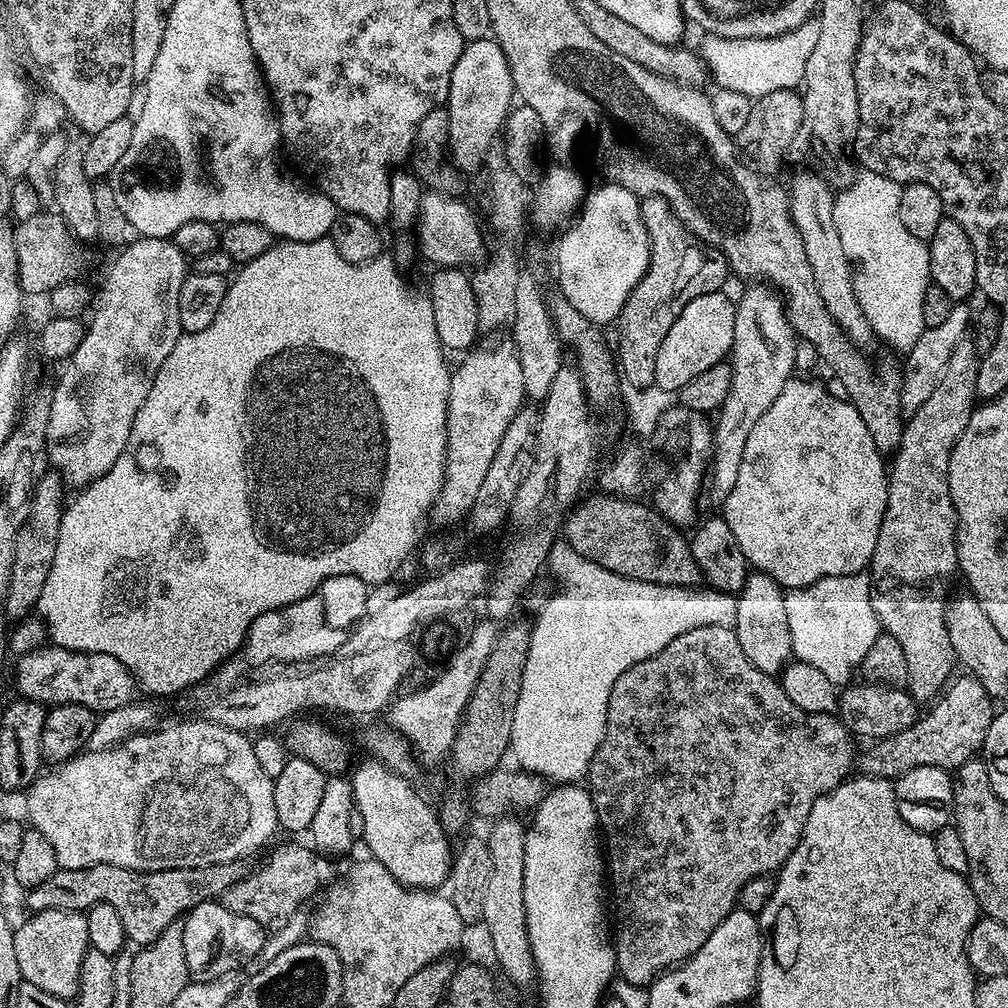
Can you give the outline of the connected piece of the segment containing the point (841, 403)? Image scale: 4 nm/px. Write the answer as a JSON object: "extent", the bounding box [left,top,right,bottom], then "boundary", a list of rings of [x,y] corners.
{"extent":[722,380,889,590],"boundary":[[[788,380],[786,386],[782,386],[782,394],[774,398],[770,410],[766,410],[766,414],[762,414],[762,418],[754,422],[754,430],[750,430],[750,436],[746,438],[746,450],[742,450],[738,480],[734,482],[734,488],[730,490],[722,505],[724,521],[728,523],[730,530],[734,530],[734,538],[738,538],[738,546],[742,546],[742,554],[749,565],[755,571],[765,572],[770,578],[774,578],[785,590],[805,588],[827,576],[853,576],[856,572],[864,572],[869,567],[878,542],[880,527],[883,526],[889,481],[885,457],[878,450],[878,446],[874,446],[870,430],[866,430],[866,422],[862,422],[862,414],[858,414],[851,400],[837,396],[831,396],[822,385],[811,384],[808,380]]]}

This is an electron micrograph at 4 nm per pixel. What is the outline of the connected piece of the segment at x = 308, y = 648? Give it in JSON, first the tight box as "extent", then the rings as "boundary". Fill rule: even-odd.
{"extent":[208,594,348,693],"boundary":[[[318,594],[307,596],[285,607],[259,615],[251,623],[237,655],[229,656],[208,678],[217,693],[232,691],[245,676],[248,666],[256,668],[270,662],[302,662],[321,659],[341,651],[348,640],[347,629],[330,626],[324,616],[324,605]]]}

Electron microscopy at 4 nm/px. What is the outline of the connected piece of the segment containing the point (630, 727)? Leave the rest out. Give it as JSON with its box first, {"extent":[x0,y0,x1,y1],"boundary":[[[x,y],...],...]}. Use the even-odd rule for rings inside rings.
{"extent":[586,626,858,986],"boundary":[[[698,626],[694,630],[686,630],[686,634],[678,634],[678,638],[674,638],[674,642],[670,642],[662,650],[658,650],[658,654],[654,654],[650,658],[646,658],[642,662],[630,666],[630,670],[626,670],[620,675],[618,682],[614,682],[614,686],[610,690],[604,737],[598,746],[596,757],[590,762],[586,777],[586,787],[588,793],[592,795],[594,810],[596,811],[596,823],[599,831],[602,833],[603,843],[606,845],[606,872],[610,877],[610,900],[611,903],[612,900],[616,903],[614,947],[616,949],[616,970],[619,979],[630,982],[631,984],[648,986],[651,985],[657,976],[683,964],[685,960],[689,960],[704,945],[706,938],[710,938],[710,934],[714,934],[714,930],[718,930],[720,923],[734,911],[737,907],[736,899],[738,898],[738,894],[742,890],[742,886],[746,886],[746,882],[750,882],[750,878],[779,873],[781,866],[786,862],[786,858],[790,858],[792,849],[798,846],[800,836],[804,833],[804,823],[808,820],[808,815],[814,806],[814,802],[826,795],[826,793],[834,791],[839,784],[849,779],[851,772],[848,771],[854,768],[854,761],[858,756],[858,751],[856,752],[856,748],[852,743],[854,743],[852,733],[848,731],[847,726],[835,715],[810,714],[806,710],[798,710],[798,706],[794,706],[794,702],[790,702],[790,698],[786,698],[784,688],[780,685],[779,679],[776,676],[768,676],[762,670],[758,670],[758,666],[754,666],[754,662],[750,662],[750,658],[746,658],[746,654],[738,642],[735,631],[726,626]]]}

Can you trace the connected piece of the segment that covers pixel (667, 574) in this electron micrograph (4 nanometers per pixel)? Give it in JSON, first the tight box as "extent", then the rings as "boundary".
{"extent":[562,494,703,587],"boundary":[[[598,494],[596,498],[588,499],[584,504],[576,507],[568,516],[565,524],[563,521],[562,532],[564,528],[563,539],[565,543],[569,544],[571,548],[578,554],[586,558],[587,561],[594,562],[595,565],[602,566],[603,569],[610,570],[611,573],[622,574],[623,577],[634,578],[638,581],[644,582],[654,582],[656,585],[678,585],[680,587],[697,587],[702,581],[703,576],[697,568],[697,564],[693,560],[691,545],[689,541],[677,533],[679,532],[673,525],[666,522],[661,523],[661,521],[656,517],[655,511],[650,509],[647,505],[642,506],[636,504],[637,501],[630,501],[629,499],[623,497],[615,497],[611,494]]]}

